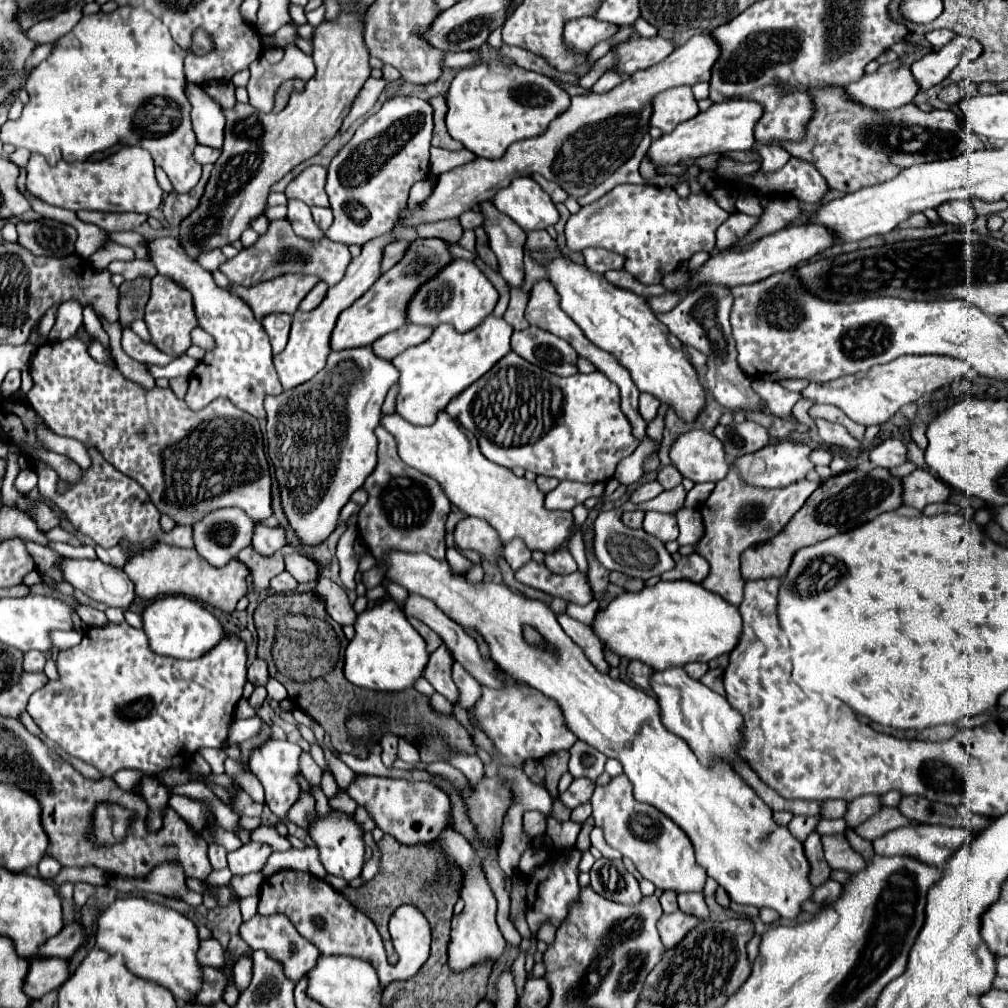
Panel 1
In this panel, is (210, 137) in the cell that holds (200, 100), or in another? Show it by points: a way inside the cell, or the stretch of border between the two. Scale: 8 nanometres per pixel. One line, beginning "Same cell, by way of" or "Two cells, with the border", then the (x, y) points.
Same cell, by way of (207, 121)

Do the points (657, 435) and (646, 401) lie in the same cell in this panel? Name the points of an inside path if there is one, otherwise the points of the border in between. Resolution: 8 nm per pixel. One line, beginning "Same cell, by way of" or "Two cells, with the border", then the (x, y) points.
Two cells, with the border (649, 423), (656, 418), (658, 414), (658, 409), (662, 403)

